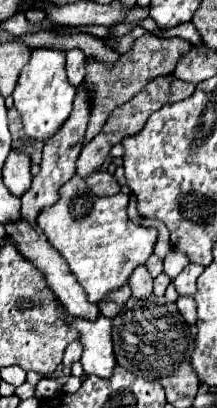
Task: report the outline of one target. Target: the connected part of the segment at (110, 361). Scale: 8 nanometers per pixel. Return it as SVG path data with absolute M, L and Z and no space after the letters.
M62 306L60 310L64 312L68 326L80 332L80 342L84 344L84 354L80 362L84 366L84 372L108 378L116 366L110 338L110 320L106 316L98 316L96 322L90 322L84 318L72 318Z

